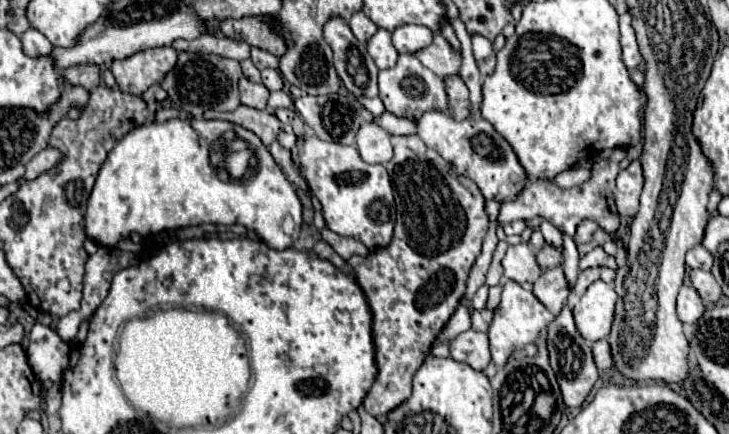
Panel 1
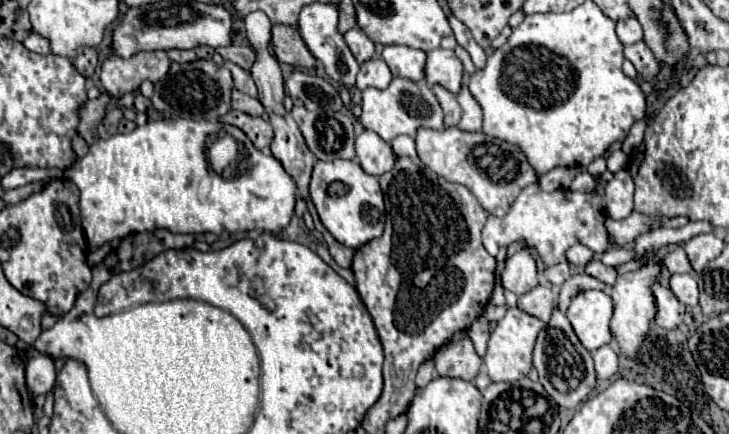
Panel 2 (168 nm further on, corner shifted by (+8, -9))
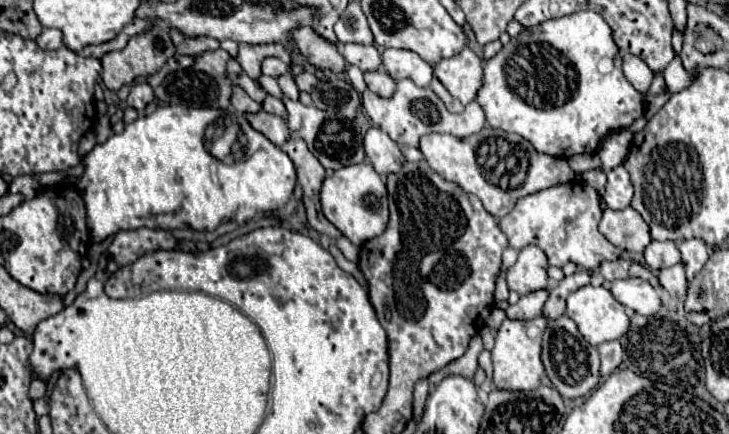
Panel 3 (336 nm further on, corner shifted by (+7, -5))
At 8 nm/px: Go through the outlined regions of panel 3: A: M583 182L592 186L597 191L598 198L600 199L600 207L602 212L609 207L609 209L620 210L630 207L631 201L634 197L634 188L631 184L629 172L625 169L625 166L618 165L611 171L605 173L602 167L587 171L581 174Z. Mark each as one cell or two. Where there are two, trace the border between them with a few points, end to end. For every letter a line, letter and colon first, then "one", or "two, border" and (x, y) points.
A: two, border (606, 173), (603, 200), (607, 206)

